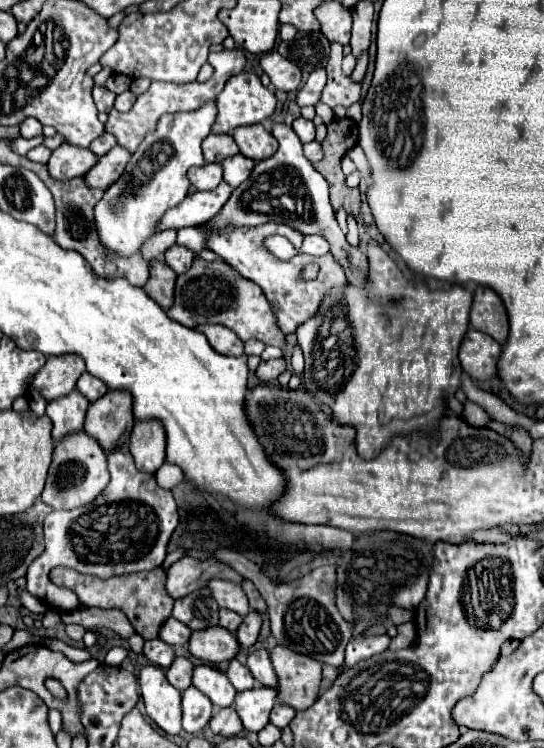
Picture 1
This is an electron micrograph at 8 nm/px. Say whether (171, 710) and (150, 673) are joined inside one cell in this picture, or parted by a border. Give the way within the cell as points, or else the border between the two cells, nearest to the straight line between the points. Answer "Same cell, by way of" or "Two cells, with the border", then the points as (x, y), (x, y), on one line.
Same cell, by way of (161, 704)

